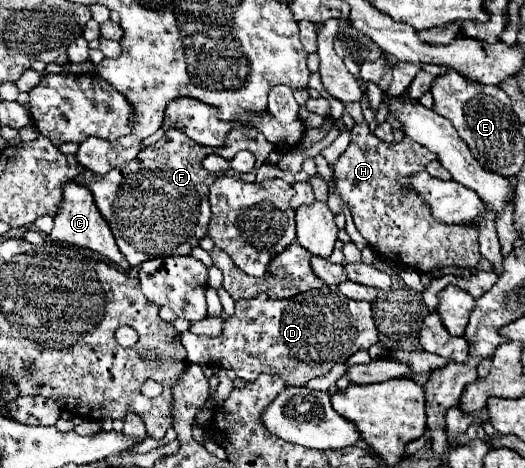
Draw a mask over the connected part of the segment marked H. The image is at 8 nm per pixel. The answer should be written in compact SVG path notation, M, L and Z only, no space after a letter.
M348 102L346 112L354 118L354 126L350 128L350 144L346 152L334 164L334 180L368 246L398 268L406 266L418 272L442 270L448 266L476 268L482 260L478 248L480 228L436 222L430 206L426 206L418 192L400 184L400 178L410 178L412 174L422 172L436 154L412 142L408 136L394 144L380 140L368 128L358 102Z

